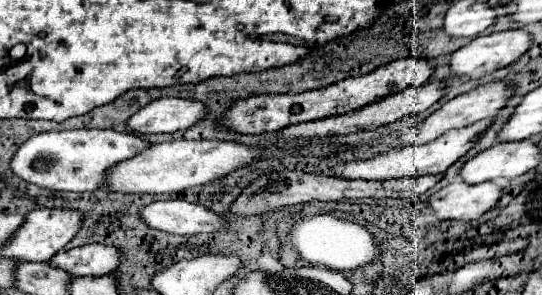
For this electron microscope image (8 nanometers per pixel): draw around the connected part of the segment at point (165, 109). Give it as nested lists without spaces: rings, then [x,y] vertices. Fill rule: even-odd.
[[[158,98],[130,116],[128,130],[136,134],[164,134],[190,128],[202,120],[206,108],[200,102],[182,98]]]

